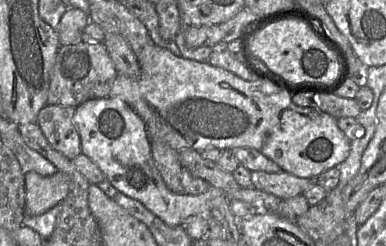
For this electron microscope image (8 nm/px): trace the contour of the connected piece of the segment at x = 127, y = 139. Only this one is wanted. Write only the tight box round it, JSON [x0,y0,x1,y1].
[73,97,288,226]

